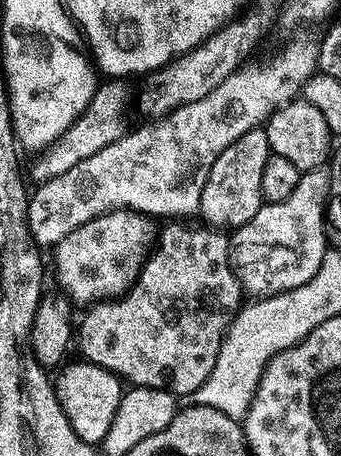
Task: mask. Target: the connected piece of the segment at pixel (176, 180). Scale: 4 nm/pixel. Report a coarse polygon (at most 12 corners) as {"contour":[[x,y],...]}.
{"contour":[[291,40],[50,176],[29,230],[195,216],[213,162],[319,67]]}

